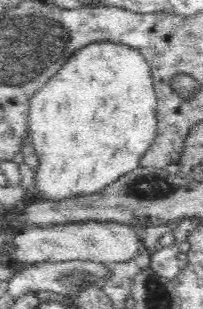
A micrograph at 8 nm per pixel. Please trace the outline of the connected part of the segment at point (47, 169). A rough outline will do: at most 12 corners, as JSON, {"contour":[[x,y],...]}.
{"contour":[[137,50],[71,55],[30,99],[36,201],[140,166],[157,97]]}

